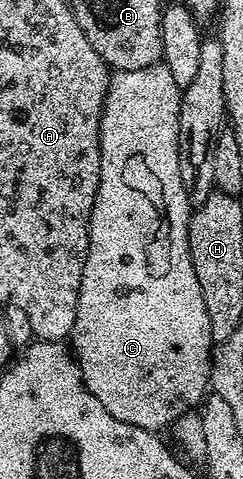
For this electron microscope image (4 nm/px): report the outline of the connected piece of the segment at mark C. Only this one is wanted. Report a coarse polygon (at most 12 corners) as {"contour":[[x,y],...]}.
{"contour":[[117,72],[84,386],[161,431],[209,392],[180,95]]}

